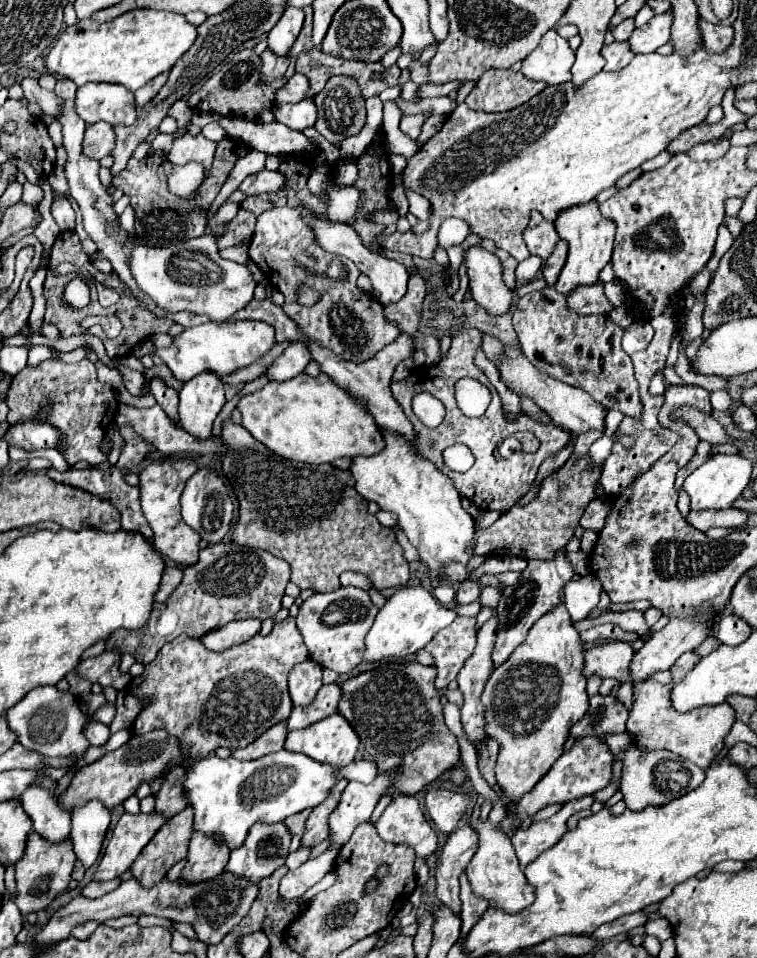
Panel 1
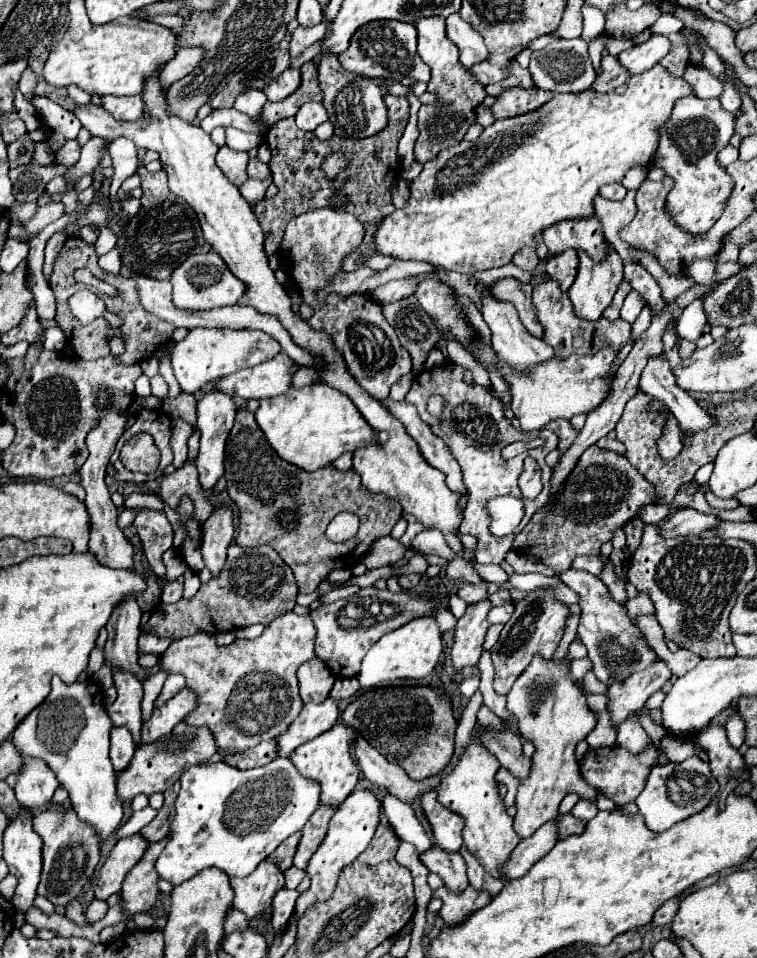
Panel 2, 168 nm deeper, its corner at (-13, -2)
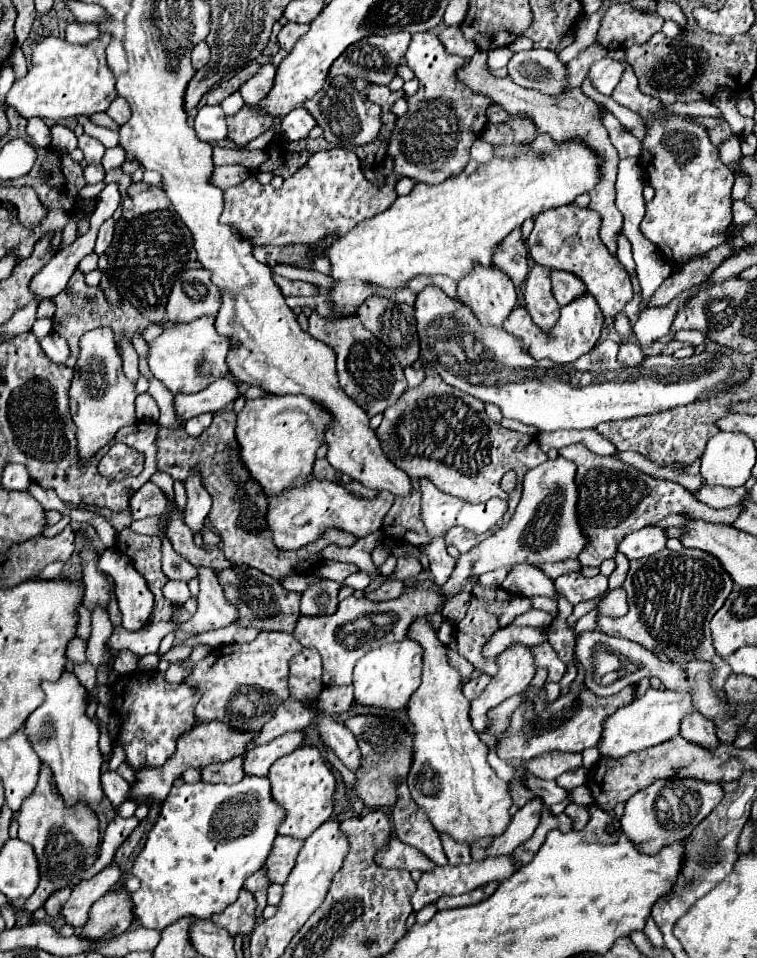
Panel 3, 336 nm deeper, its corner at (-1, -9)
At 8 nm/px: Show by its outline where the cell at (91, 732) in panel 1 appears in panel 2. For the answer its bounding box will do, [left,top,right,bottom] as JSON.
[111,726,135,774]

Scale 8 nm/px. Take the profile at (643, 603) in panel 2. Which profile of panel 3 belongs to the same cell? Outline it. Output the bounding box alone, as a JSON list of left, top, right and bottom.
[599,589,627,617]

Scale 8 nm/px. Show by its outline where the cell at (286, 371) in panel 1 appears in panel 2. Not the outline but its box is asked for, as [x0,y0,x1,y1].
[213,352,295,398]

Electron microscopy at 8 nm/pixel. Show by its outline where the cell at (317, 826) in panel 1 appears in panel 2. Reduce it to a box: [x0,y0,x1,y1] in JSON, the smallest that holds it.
[293,806,335,870]

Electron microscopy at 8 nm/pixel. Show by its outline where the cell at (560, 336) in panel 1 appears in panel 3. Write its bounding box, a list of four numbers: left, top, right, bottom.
[523,265,557,333]

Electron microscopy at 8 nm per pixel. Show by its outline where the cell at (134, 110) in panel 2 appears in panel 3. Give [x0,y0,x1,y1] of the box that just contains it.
[105,97,131,125]

